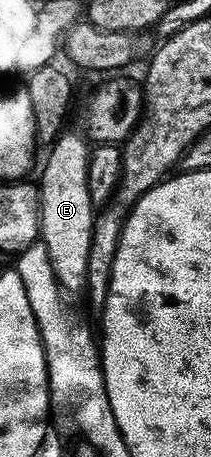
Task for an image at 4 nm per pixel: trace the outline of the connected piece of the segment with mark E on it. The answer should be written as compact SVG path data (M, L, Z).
M64 132L55 139L50 147L51 155L43 166L43 179L37 182L41 241L49 252L55 278L68 295L82 295L87 289L89 248L97 217L96 207L91 205L87 183L92 147L88 139L79 134Z

